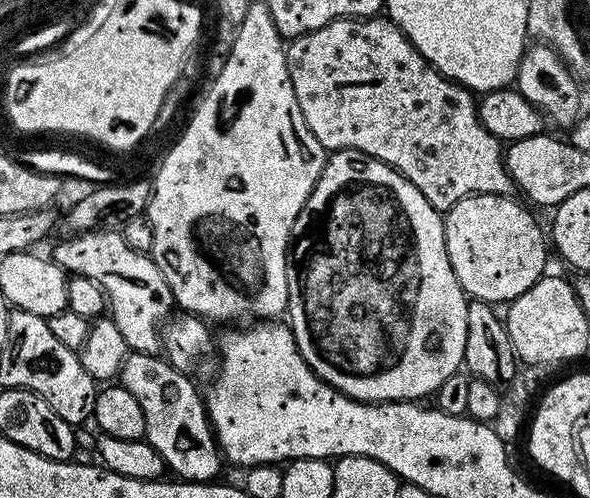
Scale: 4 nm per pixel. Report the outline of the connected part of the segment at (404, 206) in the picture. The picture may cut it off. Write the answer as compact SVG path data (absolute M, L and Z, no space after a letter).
M342 149L333 152L331 156L324 162L324 170L316 181L315 187L310 191L310 195L306 199L300 214L298 215L294 227L292 228L292 236L294 240L291 242L288 251L288 266L286 267L286 275L288 276L288 307L286 310L286 321L292 330L298 351L302 355L302 359L306 359L306 363L312 370L323 379L328 385L333 385L340 393L345 393L347 397L353 397L355 401L414 401L419 402L420 397L435 394L436 390L442 387L442 383L446 383L446 379L450 379L450 375L461 372L464 365L464 352L466 351L466 307L469 298L466 296L464 288L458 283L458 279L454 275L454 267L450 267L450 259L446 255L446 239L444 238L444 218L441 210L434 208L430 203L426 203L426 195L422 195L422 191L418 191L418 187L414 187L414 183L410 183L396 169L392 169L386 163L382 163L373 157L367 157L364 153L356 153L352 149Z

